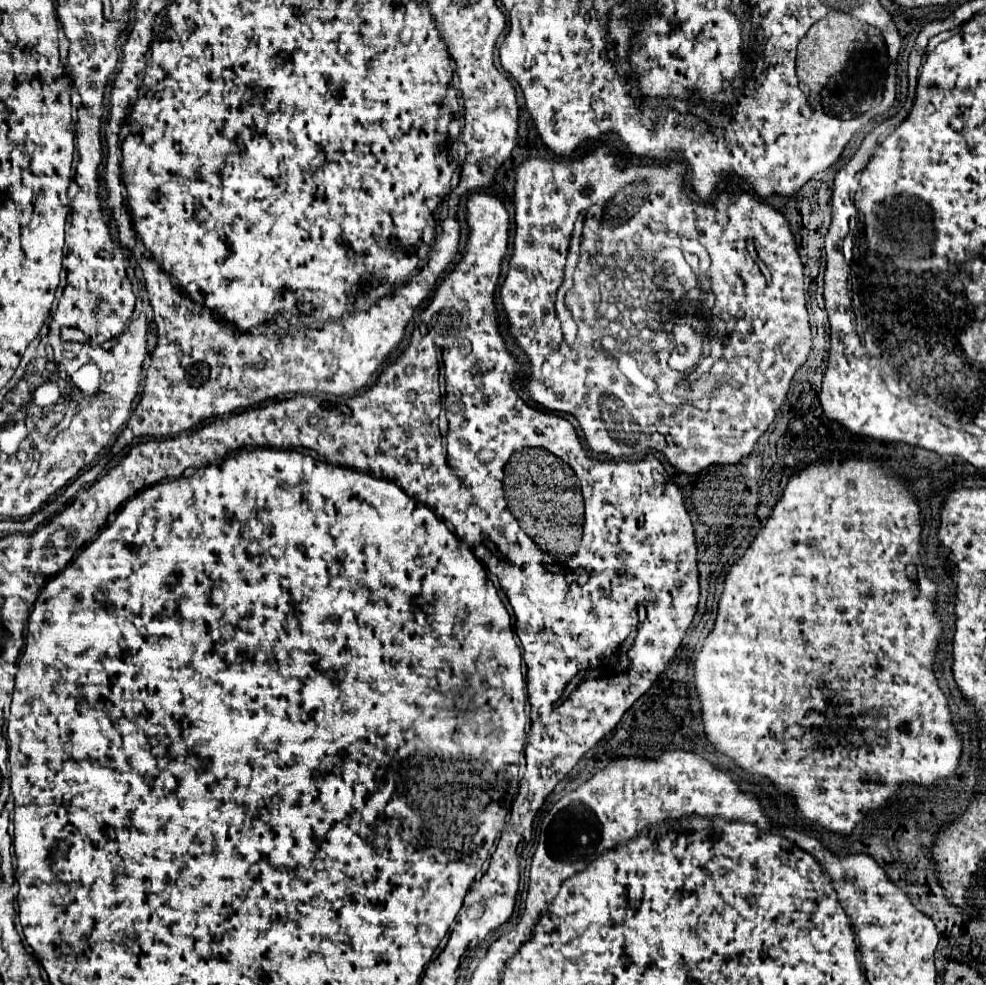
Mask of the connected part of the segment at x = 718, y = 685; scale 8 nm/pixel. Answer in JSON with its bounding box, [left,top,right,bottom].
[695,459,961,835]

